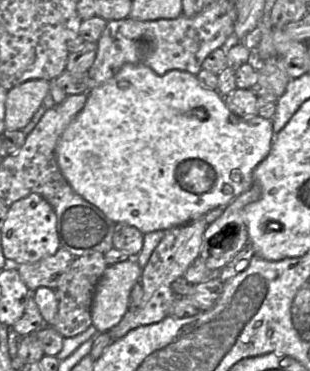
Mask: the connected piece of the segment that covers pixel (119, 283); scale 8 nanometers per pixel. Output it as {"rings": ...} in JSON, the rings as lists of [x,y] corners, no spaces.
{"rings":[[[135,258],[108,266],[99,279],[91,306],[92,326],[98,333],[106,333],[116,326],[130,307],[130,293],[133,286],[140,282],[141,267]]]}

